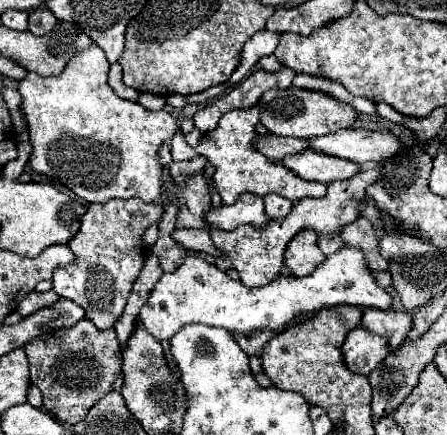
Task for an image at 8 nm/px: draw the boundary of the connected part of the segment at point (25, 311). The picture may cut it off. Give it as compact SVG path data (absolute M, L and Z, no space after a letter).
M32 291L32 293L28 293L24 299L22 299L22 303L18 305L18 313L20 315L32 315L32 313L36 313L36 311L40 311L40 309L44 309L44 307L52 307L56 301L60 301L60 295L56 293L56 291L46 291L46 293L38 293L38 291Z

